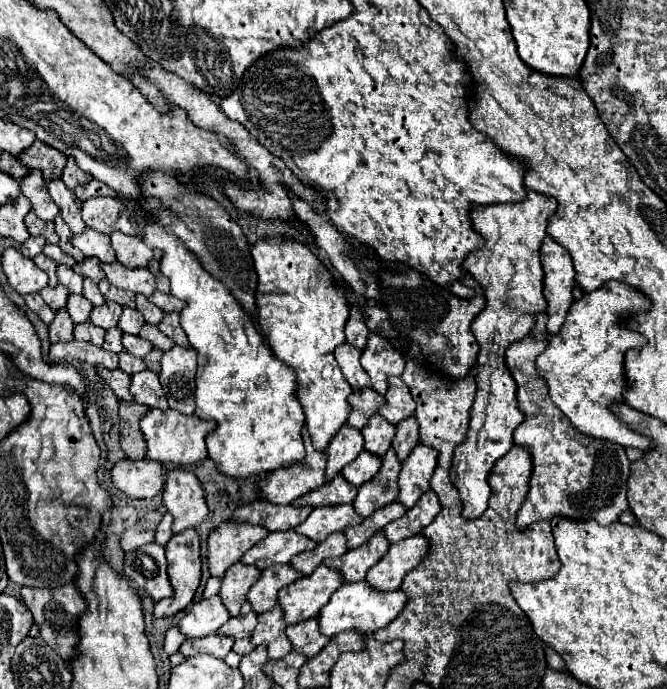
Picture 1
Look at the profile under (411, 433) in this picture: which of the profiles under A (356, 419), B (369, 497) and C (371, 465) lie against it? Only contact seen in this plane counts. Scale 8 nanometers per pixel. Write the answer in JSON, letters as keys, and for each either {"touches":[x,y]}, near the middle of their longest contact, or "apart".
{"A":"apart","B":{"touches":[396,453]},"C":"apart"}

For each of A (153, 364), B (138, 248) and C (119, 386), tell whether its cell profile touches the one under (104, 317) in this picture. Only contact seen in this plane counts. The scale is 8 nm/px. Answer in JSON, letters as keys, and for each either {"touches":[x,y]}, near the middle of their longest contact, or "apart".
{"A":"apart","B":"apart","C":"apart"}

